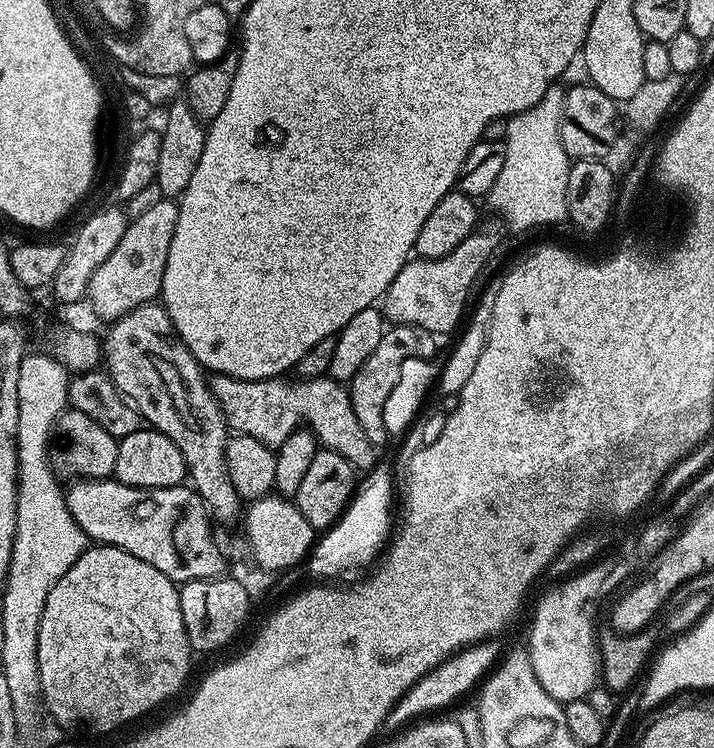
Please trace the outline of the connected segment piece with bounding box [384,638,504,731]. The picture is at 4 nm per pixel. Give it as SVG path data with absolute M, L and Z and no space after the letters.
M489 638L472 644L468 648L460 649L459 652L451 656L450 659L444 660L434 670L427 672L426 675L424 675L418 683L415 683L403 698L395 704L384 724L399 731L410 722L408 720L420 714L424 716L435 713L432 711L456 701L468 693L473 687L474 690L501 659L504 649L502 650L502 644L499 640L498 638Z

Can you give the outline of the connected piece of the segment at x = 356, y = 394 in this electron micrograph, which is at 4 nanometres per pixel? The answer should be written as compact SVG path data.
M397 324L385 331L382 342L378 342L378 346L374 349L374 354L370 354L366 362L362 362L362 370L354 374L347 389L350 402L354 406L354 415L358 417L358 426L362 426L362 434L366 434L370 443L377 446L389 443L390 437L383 421L383 406L395 383L398 382L402 362L415 356L432 358L437 352L431 332L422 330L418 326Z

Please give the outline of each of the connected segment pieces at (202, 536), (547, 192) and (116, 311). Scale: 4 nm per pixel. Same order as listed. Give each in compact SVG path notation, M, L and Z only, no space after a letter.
M80 478L67 485L64 501L78 526L88 535L89 541L97 545L108 544L111 548L126 550L142 562L150 562L154 570L162 570L166 578L176 581L177 585L187 580L214 580L225 575L224 556L212 537L213 517L204 500L196 489L187 483L165 488L139 488L126 486L115 478Z
M554 83L548 87L546 94L542 94L542 98L538 98L538 102L534 102L534 106L530 106L530 110L522 110L517 112L515 116L508 121L508 129L506 130L506 138L504 145L506 146L506 162L502 165L502 171L498 174L498 182L494 182L494 186L488 191L487 203L492 203L492 208L513 228L516 232L524 232L527 228L536 228L539 224L556 224L562 221L568 215L568 166L570 157L566 154L566 150L562 146L562 138L560 137L560 123L562 122L562 106L564 105L565 89L559 83Z
M162 198L153 208L146 210L146 214L135 217L129 223L122 234L122 242L118 242L110 258L106 258L106 262L102 262L98 270L94 270L94 278L90 278L86 300L87 303L92 303L93 310L104 322L114 321L138 306L153 303L159 297L162 274L166 274L166 254L170 254L170 238L174 238L174 226L178 226L178 203L172 198Z

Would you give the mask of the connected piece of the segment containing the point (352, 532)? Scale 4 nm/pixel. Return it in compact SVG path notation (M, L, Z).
M380 460L359 479L343 515L317 539L309 553L306 565L308 564L312 575L332 578L334 580L331 581L334 582L354 582L361 577L362 568L367 569L377 561L389 543L394 526L396 493L394 494L392 474L394 475L393 465L389 461L386 463Z

